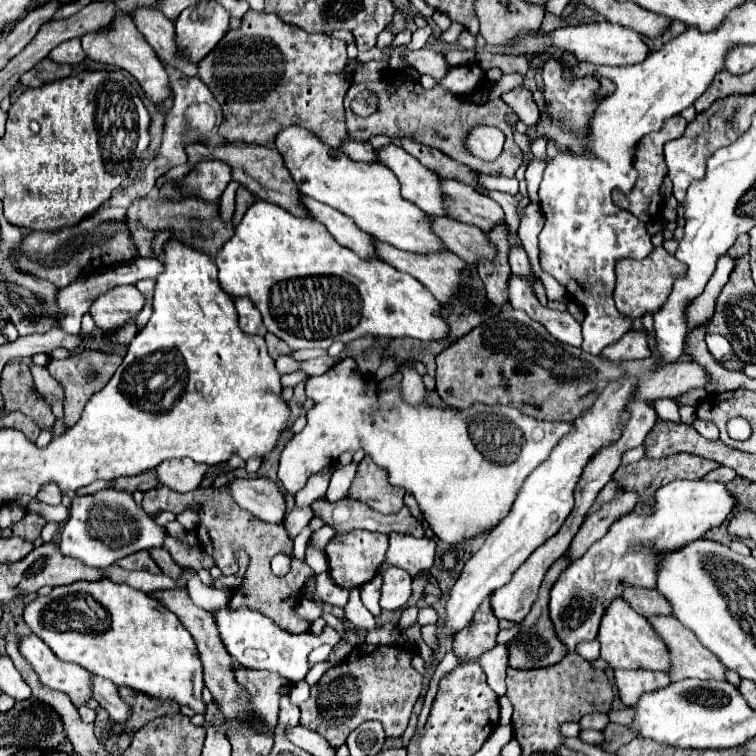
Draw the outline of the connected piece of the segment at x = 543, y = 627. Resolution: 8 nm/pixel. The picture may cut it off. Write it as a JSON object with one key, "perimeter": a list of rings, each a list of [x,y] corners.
{"perimeter":[[[557,559],[557,561],[549,567],[549,571],[545,573],[545,579],[543,579],[543,583],[541,583],[537,601],[533,603],[529,615],[519,623],[521,629],[519,629],[517,637],[515,637],[513,641],[507,643],[507,651],[509,651],[509,667],[515,667],[515,669],[549,667],[549,665],[559,663],[559,661],[565,657],[565,649],[563,649],[563,645],[559,643],[559,639],[555,637],[555,631],[553,631],[553,625],[551,625],[551,619],[549,619],[549,613],[547,613],[549,591],[551,591],[551,587],[553,587],[553,583],[557,581],[557,577],[565,571],[565,567],[567,567],[567,559]]]}

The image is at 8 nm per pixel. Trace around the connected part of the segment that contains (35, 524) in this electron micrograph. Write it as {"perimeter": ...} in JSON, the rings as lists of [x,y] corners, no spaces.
{"perimeter":[[[25,515],[19,523],[11,525],[9,529],[3,531],[3,537],[21,537],[25,541],[35,541],[41,533],[41,527],[45,525],[45,519],[41,519],[39,515]]]}

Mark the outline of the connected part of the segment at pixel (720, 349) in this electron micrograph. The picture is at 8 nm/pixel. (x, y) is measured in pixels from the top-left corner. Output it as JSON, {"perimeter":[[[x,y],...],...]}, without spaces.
{"perimeter":[[[707,333],[705,343],[707,343],[707,349],[713,355],[713,359],[719,361],[719,363],[727,363],[727,361],[731,361],[735,357],[733,347],[729,345],[729,341],[723,335],[709,335]]]}

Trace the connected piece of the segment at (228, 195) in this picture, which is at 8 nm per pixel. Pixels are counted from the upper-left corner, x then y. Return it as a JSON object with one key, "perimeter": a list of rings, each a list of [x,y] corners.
{"perimeter":[[[231,180],[220,198],[220,219],[224,223],[230,222],[233,218],[235,211],[235,196],[239,187],[240,183]]]}

